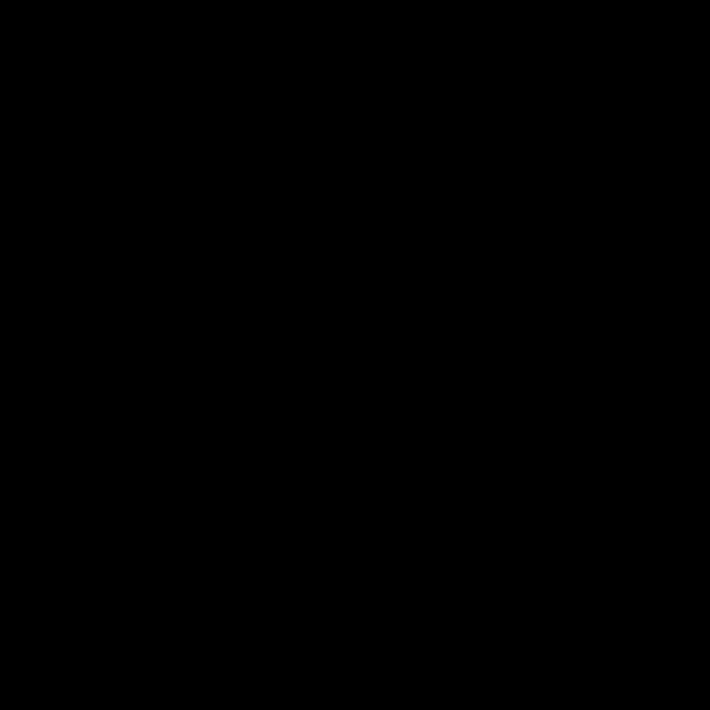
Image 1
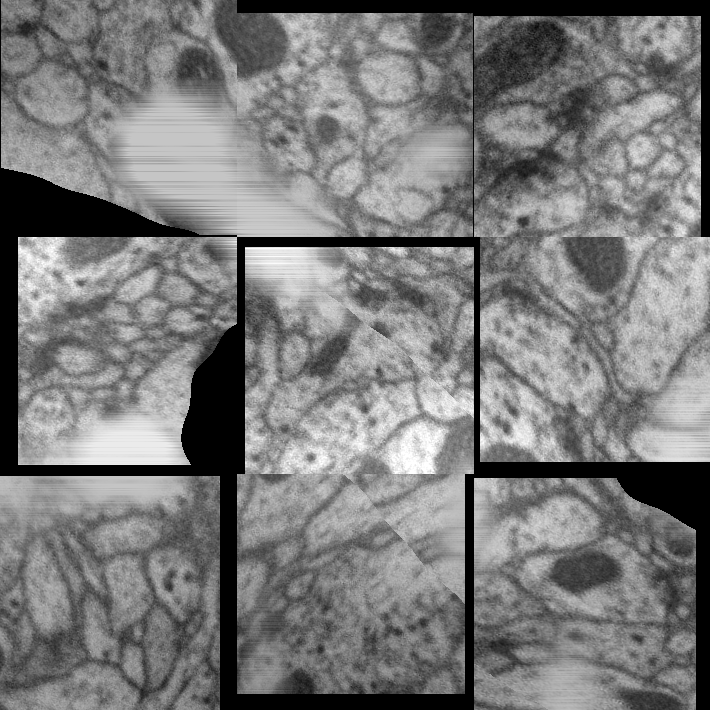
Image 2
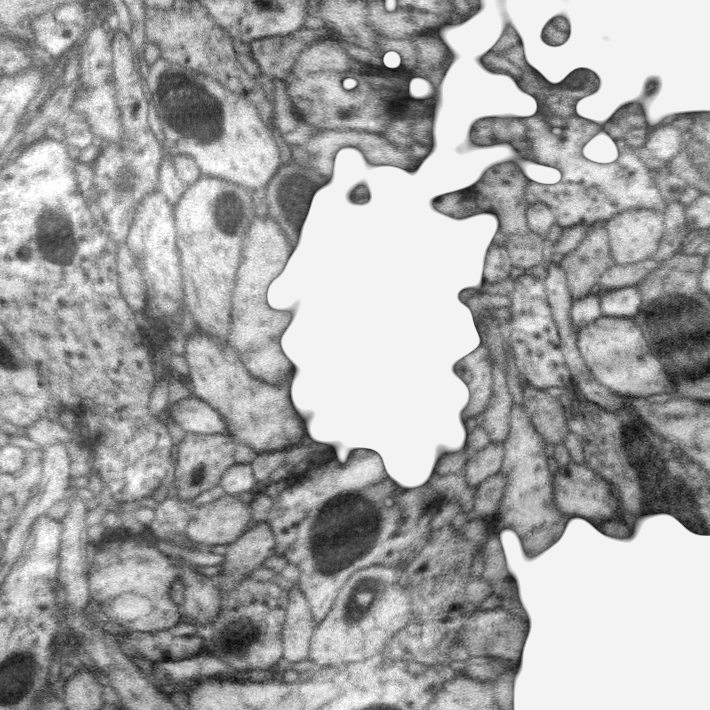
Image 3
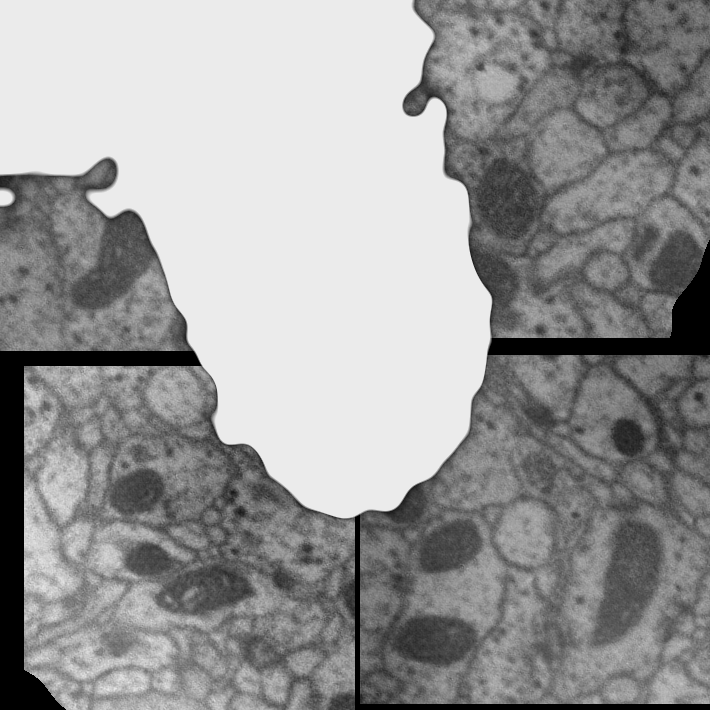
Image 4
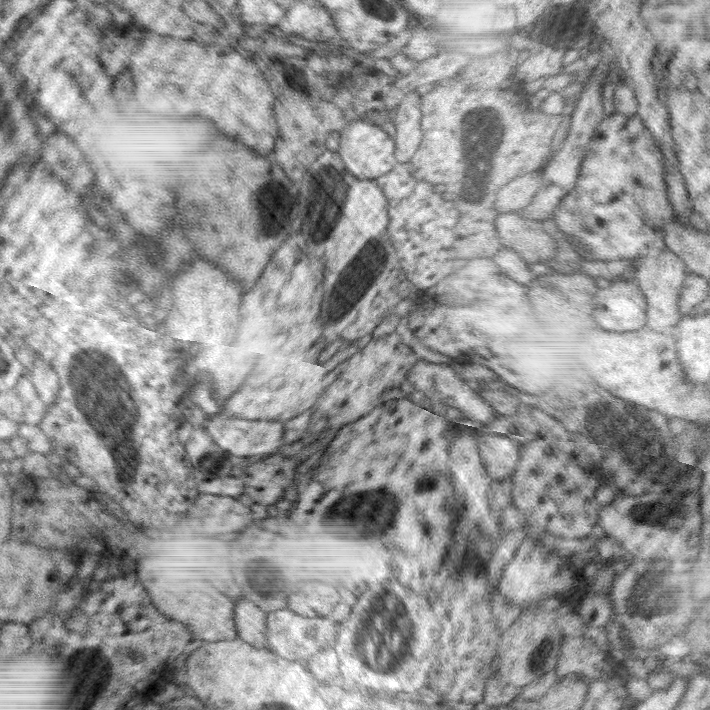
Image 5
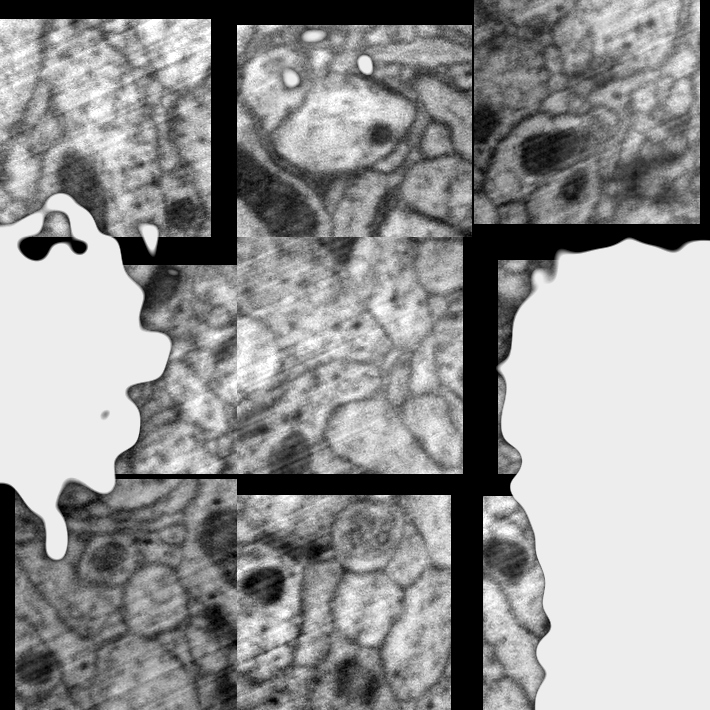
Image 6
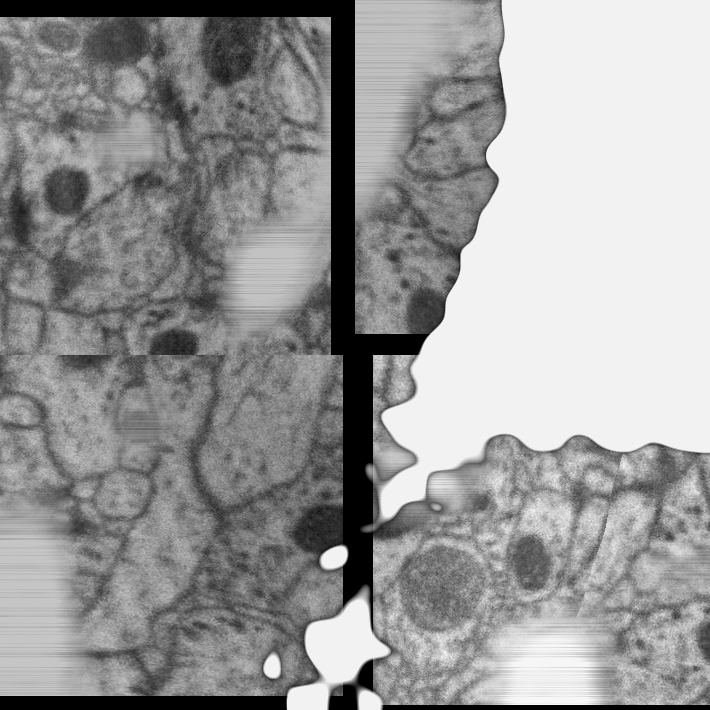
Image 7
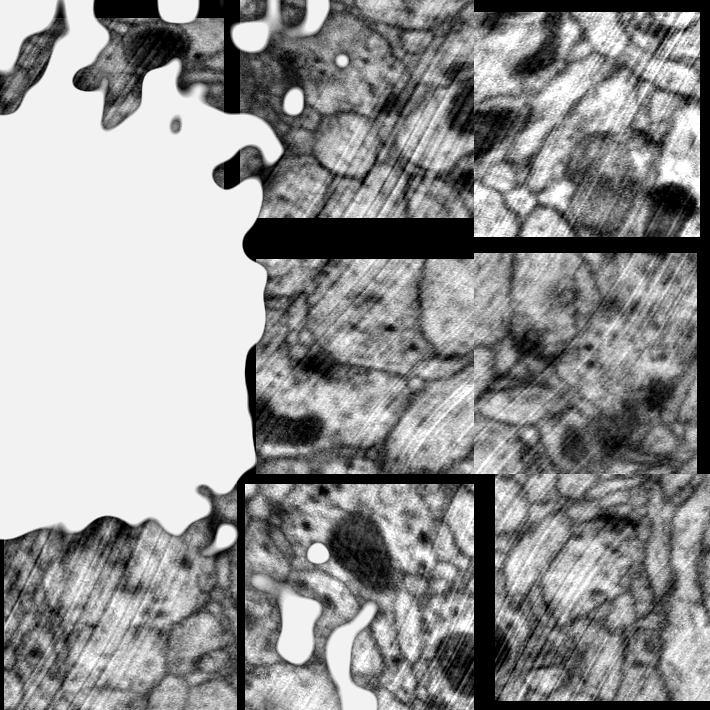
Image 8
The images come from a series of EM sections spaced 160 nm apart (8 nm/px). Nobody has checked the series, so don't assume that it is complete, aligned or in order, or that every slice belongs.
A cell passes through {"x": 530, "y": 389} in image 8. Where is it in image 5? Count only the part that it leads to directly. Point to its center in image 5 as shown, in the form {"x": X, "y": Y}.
{"x": 244, "y": 439}

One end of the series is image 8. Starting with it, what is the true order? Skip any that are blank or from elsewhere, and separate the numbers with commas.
8, 3, 2, 5, 4, 6, 7

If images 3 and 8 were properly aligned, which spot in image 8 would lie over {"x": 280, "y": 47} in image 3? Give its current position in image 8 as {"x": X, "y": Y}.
{"x": 385, "y": 36}

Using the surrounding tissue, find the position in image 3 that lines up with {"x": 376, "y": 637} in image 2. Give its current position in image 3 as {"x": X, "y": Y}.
{"x": 31, "y": 280}

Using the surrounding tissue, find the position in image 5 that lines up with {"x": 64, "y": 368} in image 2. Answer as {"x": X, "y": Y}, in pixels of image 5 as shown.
{"x": 69, "y": 523}

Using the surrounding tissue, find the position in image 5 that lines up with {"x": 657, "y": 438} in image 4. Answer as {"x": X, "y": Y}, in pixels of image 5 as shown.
{"x": 409, "y": 1}

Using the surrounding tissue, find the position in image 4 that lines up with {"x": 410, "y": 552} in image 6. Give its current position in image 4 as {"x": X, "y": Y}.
{"x": 634, "y": 136}

